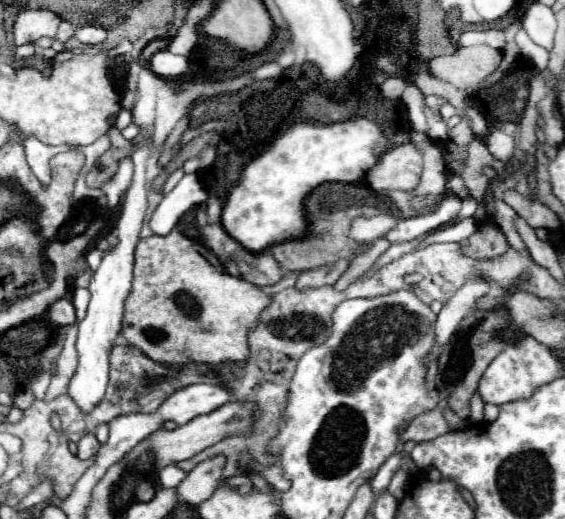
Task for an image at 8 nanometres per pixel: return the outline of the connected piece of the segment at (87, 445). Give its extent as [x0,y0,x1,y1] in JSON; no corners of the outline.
[77,433,99,459]

